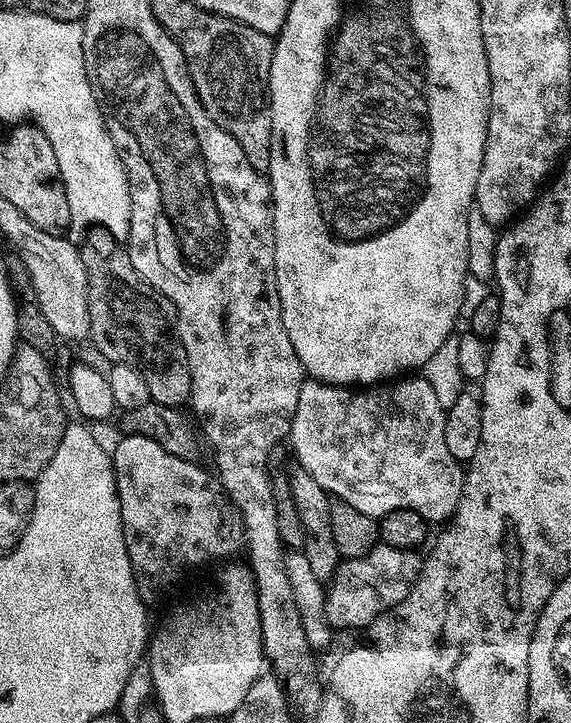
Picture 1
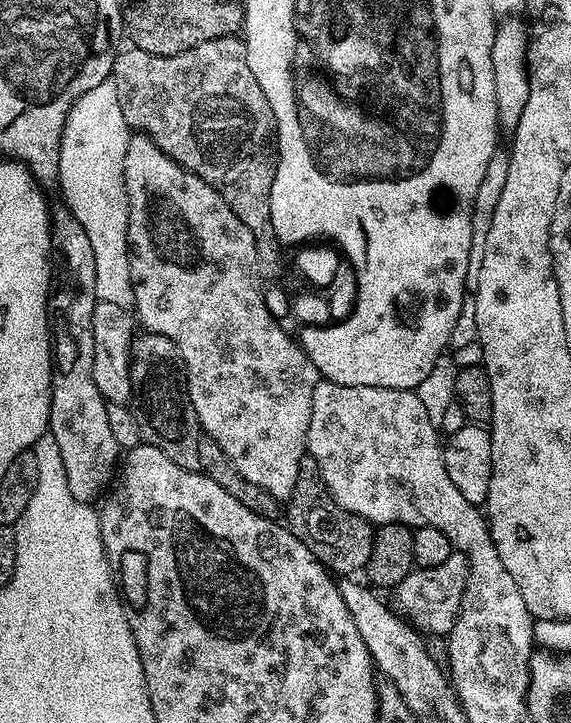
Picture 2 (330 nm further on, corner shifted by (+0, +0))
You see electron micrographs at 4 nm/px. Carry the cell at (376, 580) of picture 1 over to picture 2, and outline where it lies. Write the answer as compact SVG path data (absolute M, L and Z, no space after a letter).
M453 551L452 556L446 558L446 562L442 562L442 566L416 568L406 578L402 578L400 585L394 589L397 604L395 607L411 617L421 629L429 628L434 635L440 638L447 637L450 629L456 624L456 619L460 617L467 581L468 560L463 552Z

